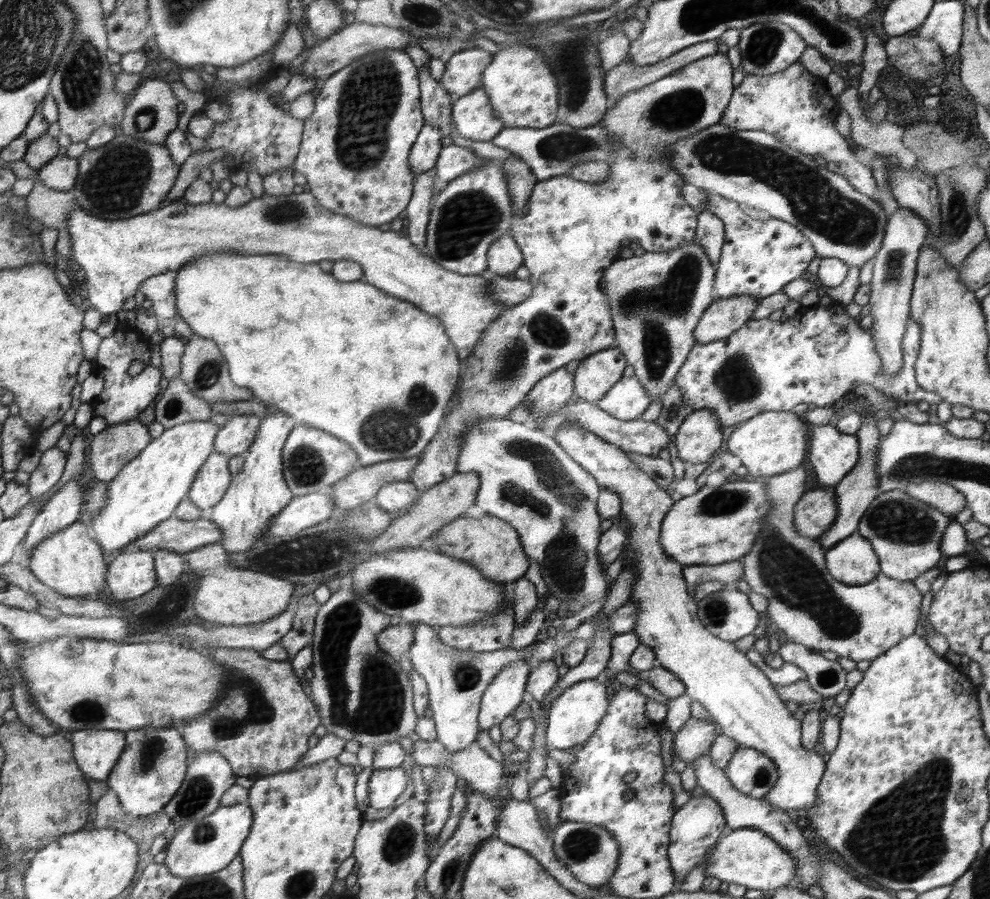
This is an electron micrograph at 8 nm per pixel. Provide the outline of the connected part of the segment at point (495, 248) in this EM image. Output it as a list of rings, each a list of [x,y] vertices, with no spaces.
[[[503,234],[488,249],[488,270],[490,275],[513,276],[517,268],[523,265],[523,253],[515,238]]]

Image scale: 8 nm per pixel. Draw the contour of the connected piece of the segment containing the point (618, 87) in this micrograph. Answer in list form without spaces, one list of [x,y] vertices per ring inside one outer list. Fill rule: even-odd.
[[[717,40],[699,42],[687,49],[679,50],[674,56],[668,57],[656,65],[636,66],[626,62],[620,63],[607,73],[605,93],[610,104],[615,104],[633,90],[652,85],[652,83],[686,68],[691,62],[710,57],[714,53],[718,53]]]

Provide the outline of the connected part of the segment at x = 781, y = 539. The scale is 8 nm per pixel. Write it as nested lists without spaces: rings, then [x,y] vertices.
[[[802,466],[770,478],[767,499],[771,504],[771,512],[767,514],[759,538],[752,545],[750,553],[741,559],[744,579],[751,592],[762,594],[768,599],[766,614],[782,632],[784,640],[792,640],[817,652],[830,650],[854,662],[873,661],[914,634],[914,628],[920,620],[922,596],[914,584],[907,580],[888,578],[883,572],[874,581],[861,586],[840,582],[827,570],[825,548],[818,540],[801,535],[793,521],[795,504],[805,494],[806,478],[808,474]]]

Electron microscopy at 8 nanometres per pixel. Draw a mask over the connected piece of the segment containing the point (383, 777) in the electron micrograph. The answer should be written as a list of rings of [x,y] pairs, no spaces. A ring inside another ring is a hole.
[[[402,766],[374,769],[368,783],[369,806],[388,808],[398,800],[408,784],[408,777]]]

